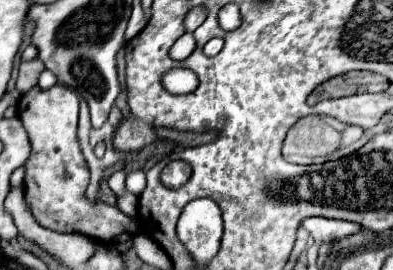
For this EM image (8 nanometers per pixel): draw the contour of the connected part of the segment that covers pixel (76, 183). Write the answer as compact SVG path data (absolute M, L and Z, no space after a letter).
M56 84L48 90L34 86L24 94L30 104L20 110L20 120L30 138L30 158L26 160L26 200L36 220L54 232L80 232L100 244L112 244L116 236L138 232L136 218L126 216L116 206L106 202L90 202L86 188L90 184L90 170L78 142L79 96L64 84Z

